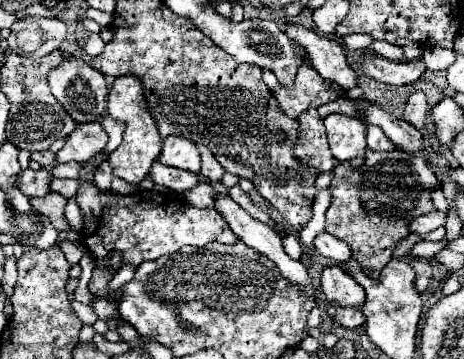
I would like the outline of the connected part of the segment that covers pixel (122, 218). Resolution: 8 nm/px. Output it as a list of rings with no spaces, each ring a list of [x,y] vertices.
[[[96,153],[96,157],[90,157],[80,165],[80,177],[78,177],[78,191],[76,201],[82,209],[84,217],[84,229],[82,229],[82,241],[88,249],[88,253],[94,257],[96,267],[92,271],[90,279],[90,293],[100,299],[112,299],[120,301],[120,291],[110,295],[110,257],[118,253],[122,257],[122,263],[132,265],[134,269],[144,261],[154,261],[162,255],[170,255],[178,251],[184,245],[192,247],[204,247],[206,243],[220,241],[230,243],[238,239],[228,223],[222,219],[216,209],[200,209],[188,203],[182,203],[180,199],[169,198],[166,193],[156,191],[138,191],[136,195],[120,195],[118,191],[100,191],[94,185],[94,171],[104,161],[102,153]]]

